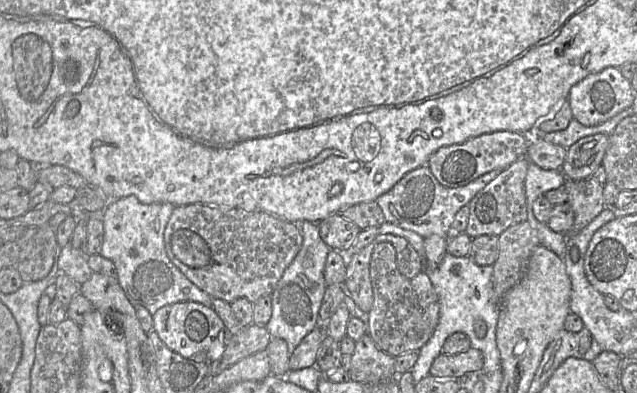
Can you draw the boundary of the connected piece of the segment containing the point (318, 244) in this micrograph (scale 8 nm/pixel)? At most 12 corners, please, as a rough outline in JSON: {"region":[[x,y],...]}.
{"region":[[317,223],[271,293],[272,338],[289,355],[320,325],[330,251]]}

